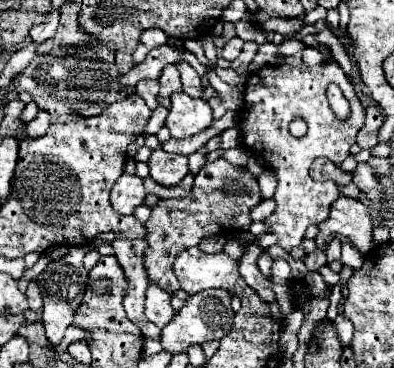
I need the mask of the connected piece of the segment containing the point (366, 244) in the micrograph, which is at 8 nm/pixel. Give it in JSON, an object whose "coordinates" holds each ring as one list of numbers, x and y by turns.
{"coordinates":[[347,196,337,198,337,202,331,208,329,218,319,226,319,234,315,236,317,246,321,246,325,238,331,234,343,236,361,254,371,252,371,248,375,246,373,232,371,232,371,216,369,216,367,206]]}

